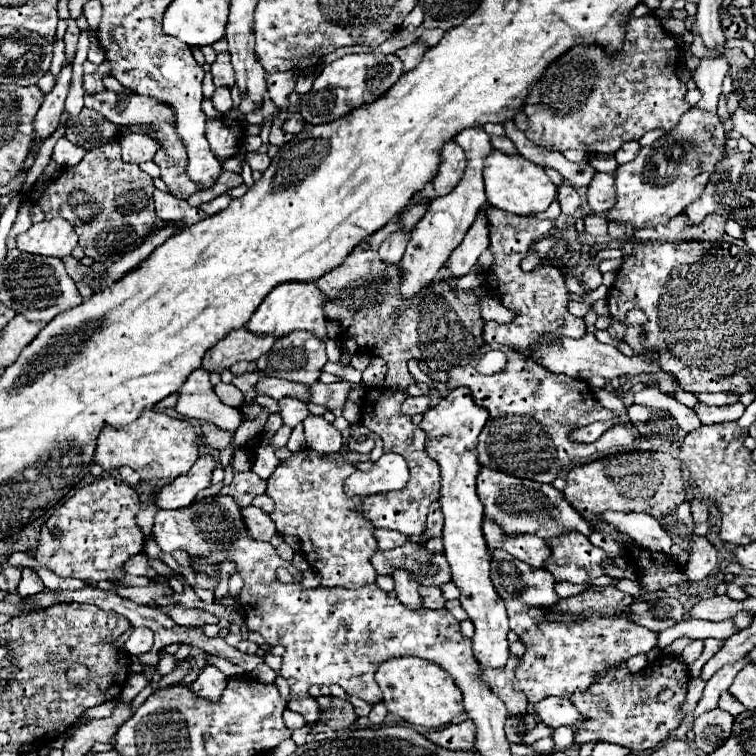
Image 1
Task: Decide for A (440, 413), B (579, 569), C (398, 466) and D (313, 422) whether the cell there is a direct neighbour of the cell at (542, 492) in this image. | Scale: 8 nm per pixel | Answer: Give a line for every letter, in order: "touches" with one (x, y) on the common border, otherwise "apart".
A: touches (478, 494)
B: touches (570, 532)
C: apart
D: apart

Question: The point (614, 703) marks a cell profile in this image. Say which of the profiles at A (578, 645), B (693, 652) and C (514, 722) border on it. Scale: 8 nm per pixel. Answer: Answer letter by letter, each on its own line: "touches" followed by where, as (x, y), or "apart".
A: touches (595, 681)
B: touches (683, 662)
C: apart

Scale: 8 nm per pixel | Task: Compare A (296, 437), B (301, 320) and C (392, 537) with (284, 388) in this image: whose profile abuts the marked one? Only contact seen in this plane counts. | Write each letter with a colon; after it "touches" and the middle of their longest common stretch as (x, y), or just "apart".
A: apart
B: apart
C: apart

